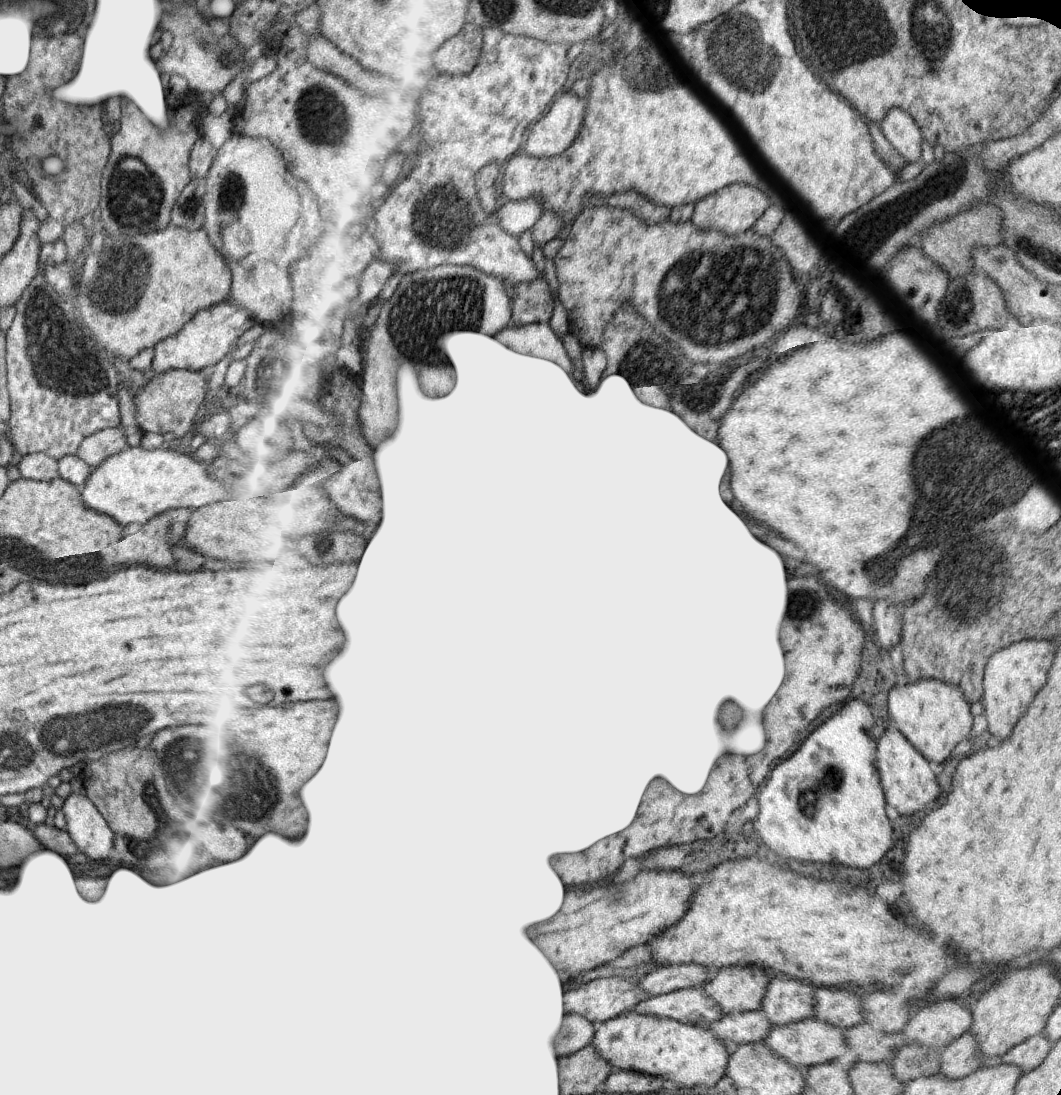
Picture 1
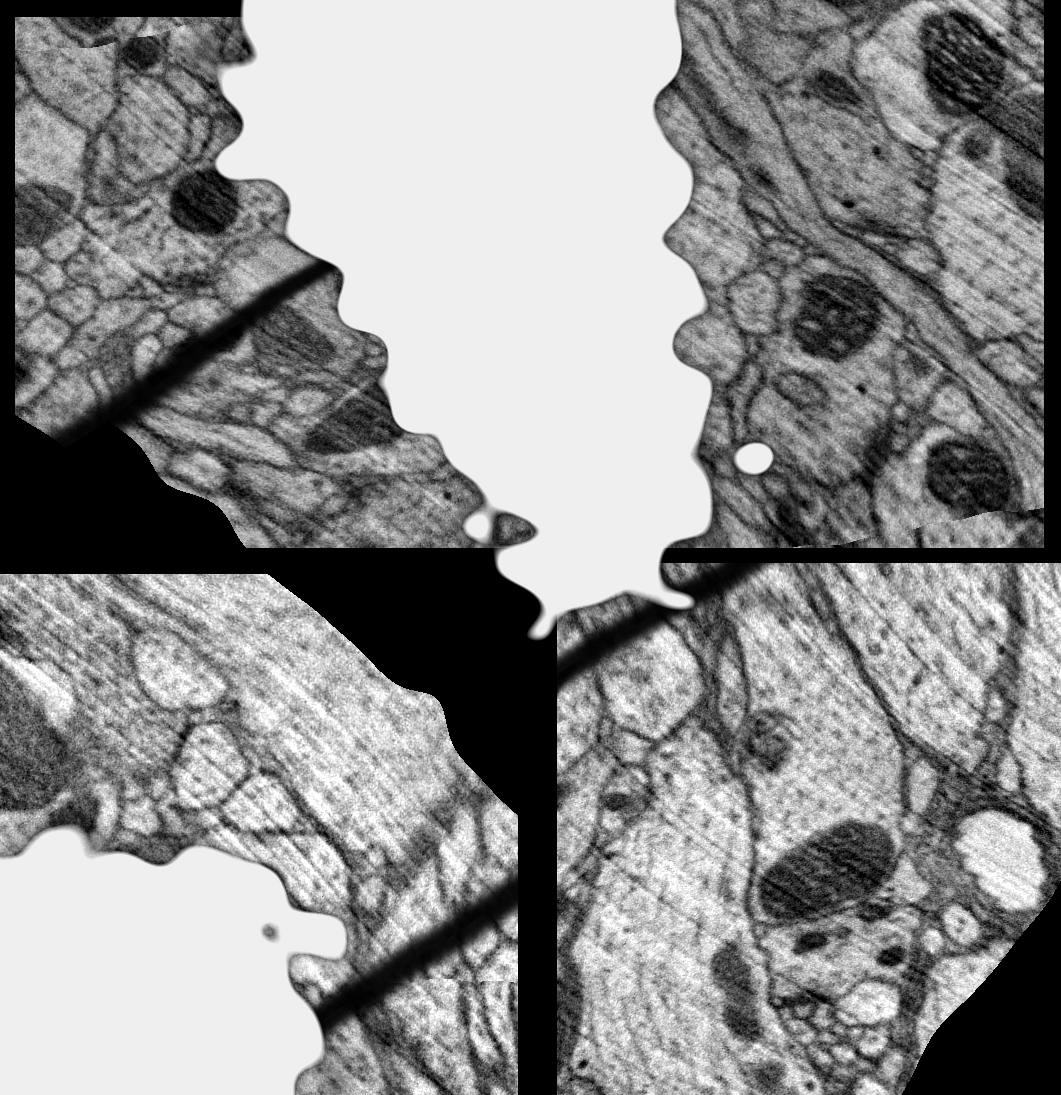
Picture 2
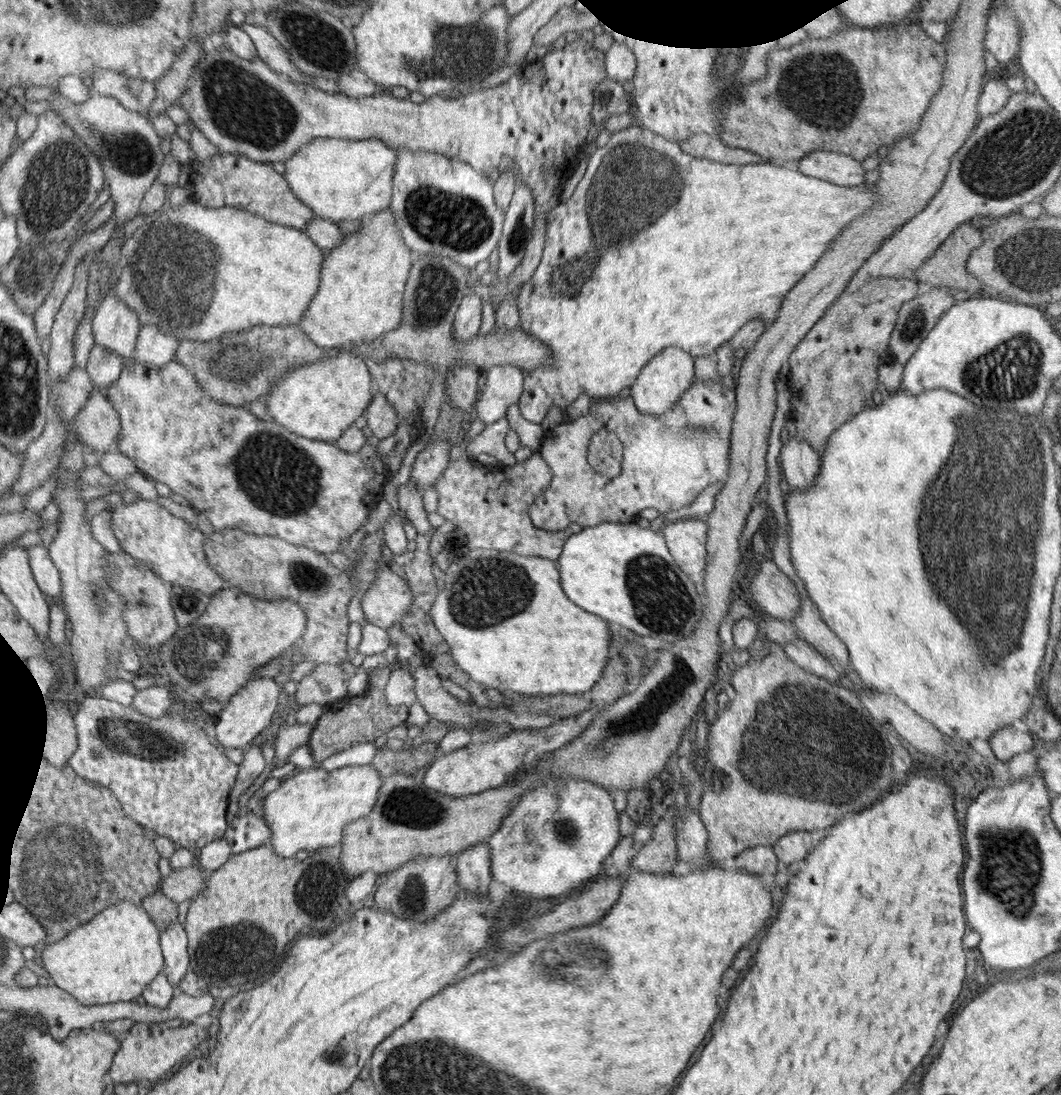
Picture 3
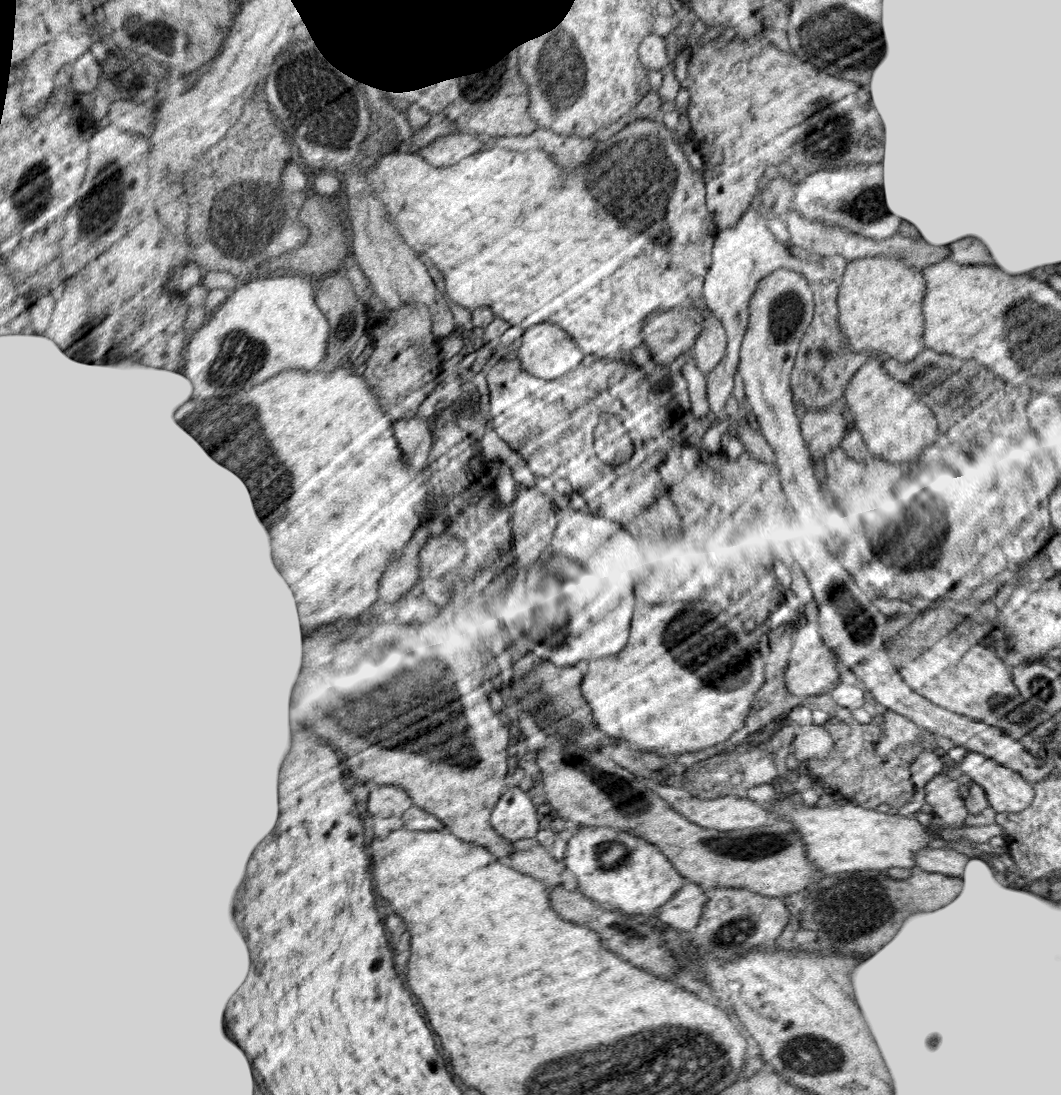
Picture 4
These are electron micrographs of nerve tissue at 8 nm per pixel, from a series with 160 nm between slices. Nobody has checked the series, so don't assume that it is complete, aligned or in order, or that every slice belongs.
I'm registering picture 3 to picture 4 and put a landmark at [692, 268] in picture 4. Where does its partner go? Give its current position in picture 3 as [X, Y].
[555, 298]

